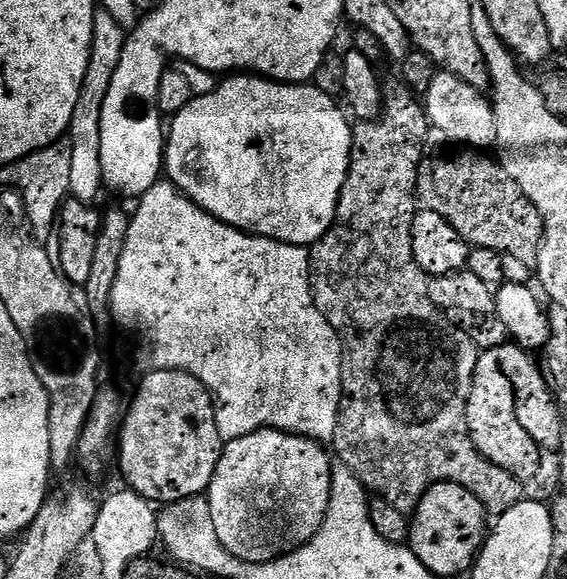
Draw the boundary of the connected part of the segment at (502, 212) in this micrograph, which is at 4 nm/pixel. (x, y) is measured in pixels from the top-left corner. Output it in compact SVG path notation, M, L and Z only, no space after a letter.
M470 148L455 150L455 154L443 158L427 157L419 165L417 201L442 217L471 247L483 246L503 256L533 251L543 238L542 218L533 203L510 181L497 161L489 162Z

